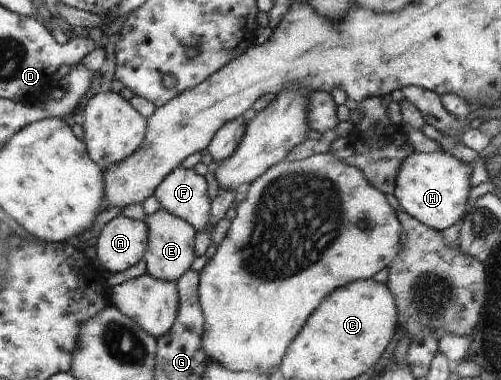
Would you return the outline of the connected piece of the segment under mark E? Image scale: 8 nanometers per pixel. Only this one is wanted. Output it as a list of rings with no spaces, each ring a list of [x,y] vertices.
[[[160,209],[154,215],[147,215],[144,220],[148,222],[151,233],[149,248],[144,255],[146,273],[162,281],[177,282],[190,269],[190,264],[195,258],[195,229],[184,219],[164,209]]]

